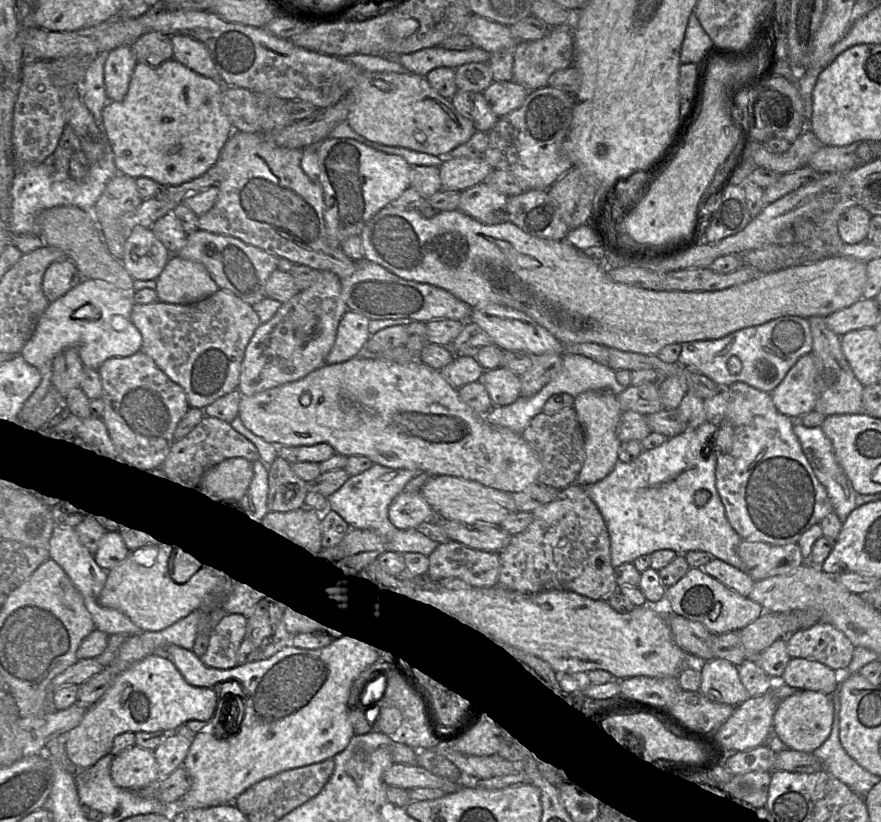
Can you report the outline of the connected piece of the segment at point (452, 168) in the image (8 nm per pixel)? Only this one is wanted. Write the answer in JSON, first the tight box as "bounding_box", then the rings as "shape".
{"bounding_box":[439,157,492,191],"shape":[[[445,157],[439,167],[442,190],[463,191],[471,188],[482,183],[492,170],[483,157]]]}

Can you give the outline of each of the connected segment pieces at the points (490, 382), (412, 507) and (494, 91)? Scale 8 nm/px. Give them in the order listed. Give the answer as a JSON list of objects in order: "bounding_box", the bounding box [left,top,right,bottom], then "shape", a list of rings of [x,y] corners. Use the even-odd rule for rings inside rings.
[{"bounding_box":[480,368,521,407],"shape":[[[507,368],[487,370],[480,381],[495,407],[510,405],[521,396],[520,378]]]},{"bounding_box":[389,492,436,530],"shape":[[[401,492],[389,507],[389,519],[400,530],[416,529],[423,522],[435,521],[436,517],[419,492]]]},{"bounding_box":[482,81,529,117],"shape":[[[492,81],[482,92],[493,113],[503,117],[518,109],[525,101],[529,90],[523,85],[510,81]]]}]

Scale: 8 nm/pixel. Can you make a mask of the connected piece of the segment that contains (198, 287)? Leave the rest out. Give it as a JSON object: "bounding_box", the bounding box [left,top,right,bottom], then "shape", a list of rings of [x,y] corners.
{"bounding_box":[156,255,220,304],"shape":[[[172,255],[156,280],[158,300],[173,304],[193,304],[220,290],[199,262]]]}

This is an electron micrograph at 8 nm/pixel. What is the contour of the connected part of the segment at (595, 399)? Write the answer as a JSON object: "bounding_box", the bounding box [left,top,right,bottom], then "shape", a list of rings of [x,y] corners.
{"bounding_box":[573,391,623,486],"shape":[[[586,391],[577,395],[573,405],[584,432],[585,460],[577,478],[581,486],[594,484],[606,477],[618,461],[620,440],[617,428],[623,413],[617,395],[610,392]]]}

